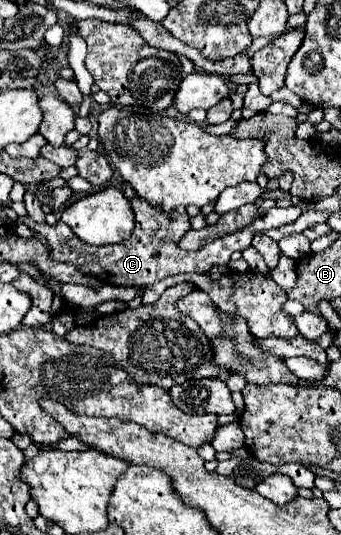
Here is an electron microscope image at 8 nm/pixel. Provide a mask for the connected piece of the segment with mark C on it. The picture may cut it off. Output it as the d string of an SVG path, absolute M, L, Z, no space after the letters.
M132 187L124 189L126 199L130 201L134 215L136 215L136 227L132 231L132 235L116 245L104 245L104 247L92 247L86 243L80 243L80 239L70 231L70 227L62 221L58 221L56 225L38 225L34 227L48 243L50 249L50 259L56 263L68 263L74 265L80 273L96 277L102 285L118 285L118 287L138 287L138 285L152 285L168 275L180 275L180 273L206 273L212 265L228 265L230 255L234 251L244 251L246 247L250 247L252 237L258 233L264 233L268 229L276 229L282 227L286 223L296 221L302 213L292 205L288 209L280 209L274 207L270 209L264 217L258 217L250 227L244 227L236 233L224 235L222 239L214 239L208 245L200 247L198 251L186 251L178 247L178 241L184 237L184 233L188 233L190 227L190 217L186 213L184 207L178 207L176 211L160 211L160 207L150 205L146 199L140 199Z

